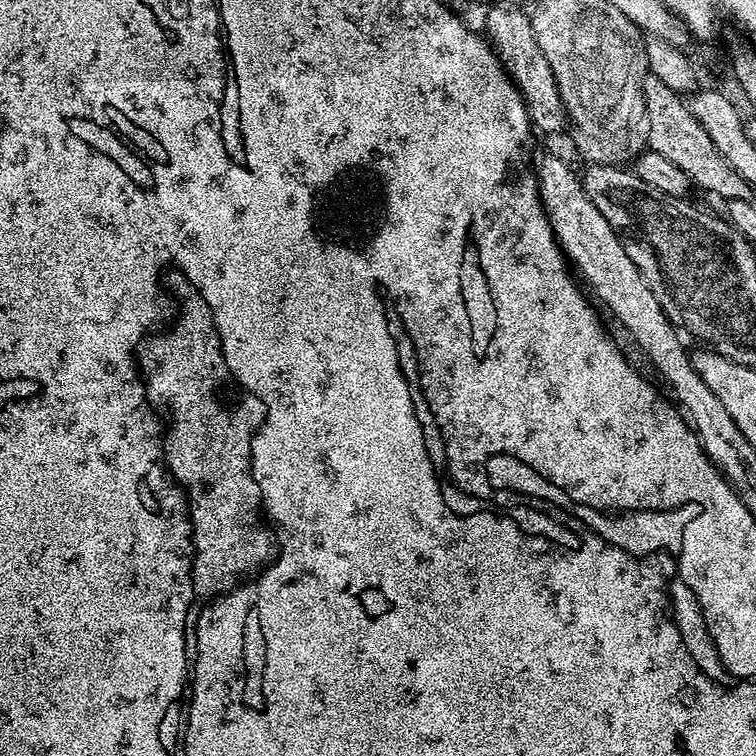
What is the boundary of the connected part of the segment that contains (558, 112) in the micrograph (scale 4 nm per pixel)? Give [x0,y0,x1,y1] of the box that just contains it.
[483,7,566,132]

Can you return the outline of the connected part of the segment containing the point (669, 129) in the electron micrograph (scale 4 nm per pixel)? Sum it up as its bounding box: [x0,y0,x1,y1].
[644,74,754,201]

